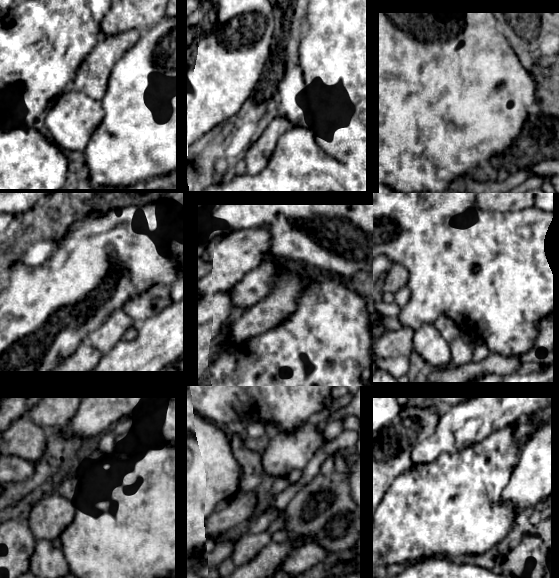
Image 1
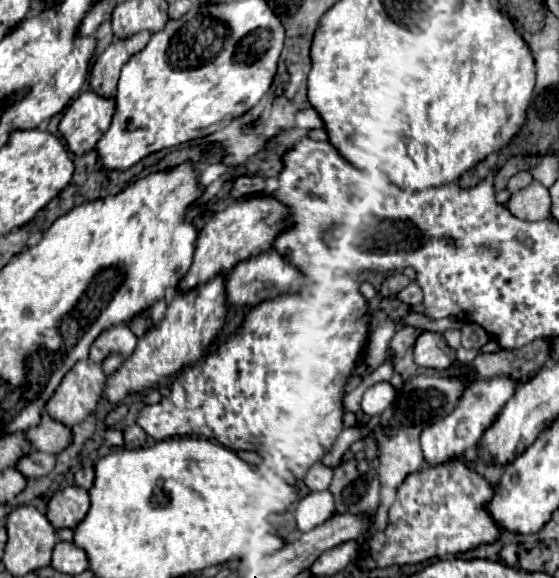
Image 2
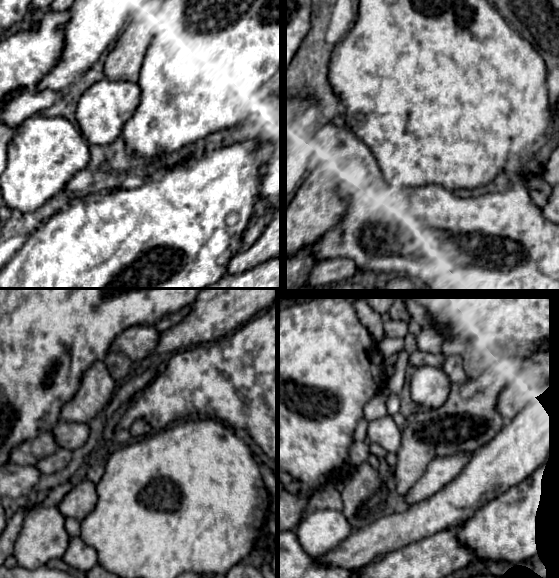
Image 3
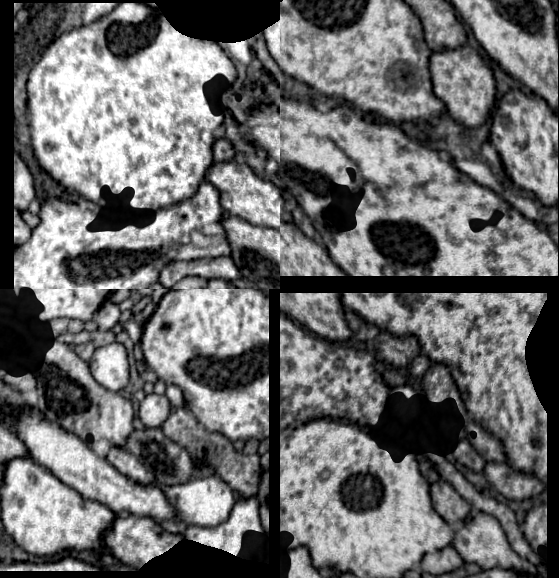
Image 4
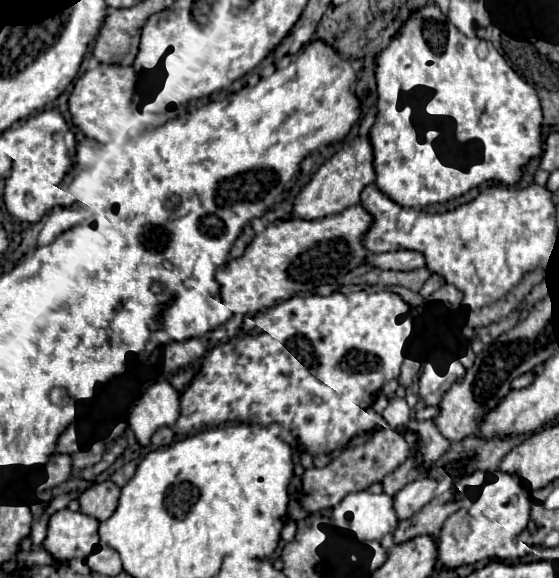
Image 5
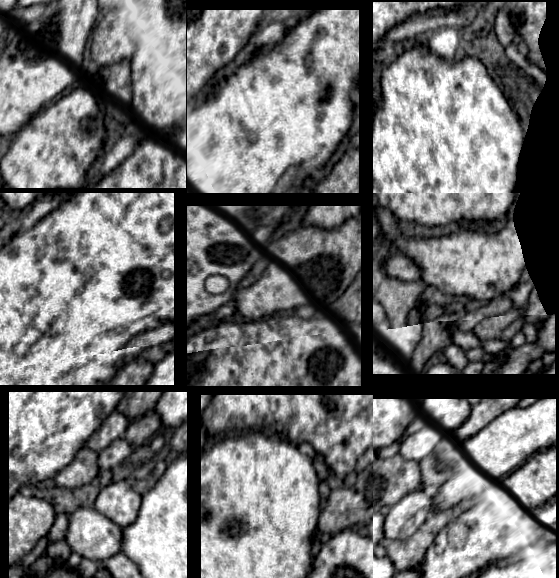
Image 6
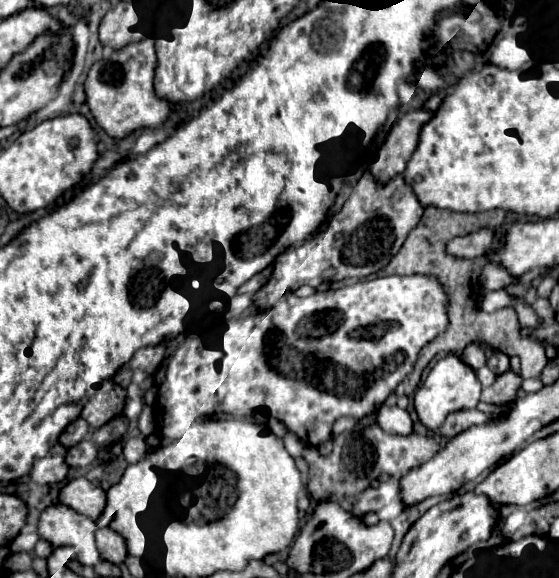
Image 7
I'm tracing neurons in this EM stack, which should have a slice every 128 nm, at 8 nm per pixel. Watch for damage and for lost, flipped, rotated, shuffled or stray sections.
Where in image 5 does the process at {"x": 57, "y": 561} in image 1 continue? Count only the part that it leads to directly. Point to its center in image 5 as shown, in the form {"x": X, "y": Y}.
{"x": 105, "y": 562}

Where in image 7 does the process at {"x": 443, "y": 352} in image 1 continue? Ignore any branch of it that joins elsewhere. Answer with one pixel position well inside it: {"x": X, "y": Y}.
{"x": 454, "y": 385}

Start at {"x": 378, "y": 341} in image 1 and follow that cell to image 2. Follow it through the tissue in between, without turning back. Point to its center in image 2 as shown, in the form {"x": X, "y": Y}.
{"x": 404, "y": 339}

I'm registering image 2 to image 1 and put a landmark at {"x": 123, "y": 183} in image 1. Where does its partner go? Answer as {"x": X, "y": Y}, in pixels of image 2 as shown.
{"x": 121, "y": 179}

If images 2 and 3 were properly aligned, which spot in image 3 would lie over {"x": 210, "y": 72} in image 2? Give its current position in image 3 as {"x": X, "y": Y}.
{"x": 224, "y": 43}

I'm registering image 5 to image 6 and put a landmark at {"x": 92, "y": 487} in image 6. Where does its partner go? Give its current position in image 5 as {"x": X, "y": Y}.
{"x": 78, "y": 488}

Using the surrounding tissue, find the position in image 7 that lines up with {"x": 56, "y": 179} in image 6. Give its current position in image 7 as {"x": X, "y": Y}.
{"x": 39, "y": 191}

